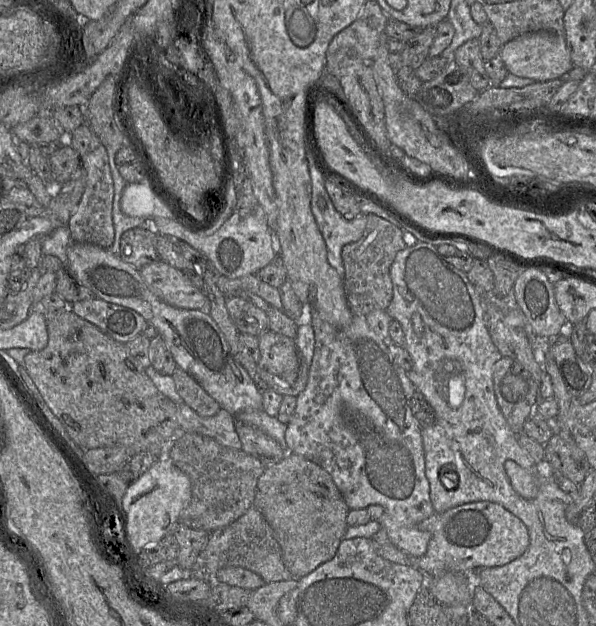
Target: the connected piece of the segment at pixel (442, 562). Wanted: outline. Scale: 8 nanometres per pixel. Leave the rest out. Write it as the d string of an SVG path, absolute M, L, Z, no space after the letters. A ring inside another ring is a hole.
M490 501L465 503L443 513L434 513L419 524L421 530L430 532L426 553L413 558L394 546L381 527L372 537L377 551L384 559L406 566L415 566L427 577L446 572L479 571L478 568L507 564L520 557L528 548L530 538L525 524L501 504Z

